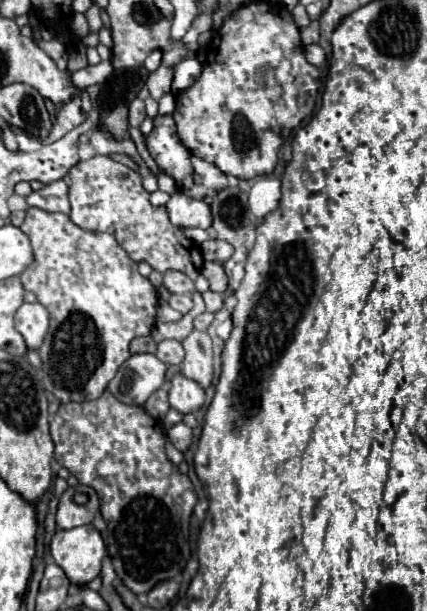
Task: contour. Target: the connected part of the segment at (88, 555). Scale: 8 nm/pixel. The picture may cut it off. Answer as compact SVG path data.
M82 525L56 531L50 541L50 553L74 585L86 585L100 575L106 547L94 525Z

